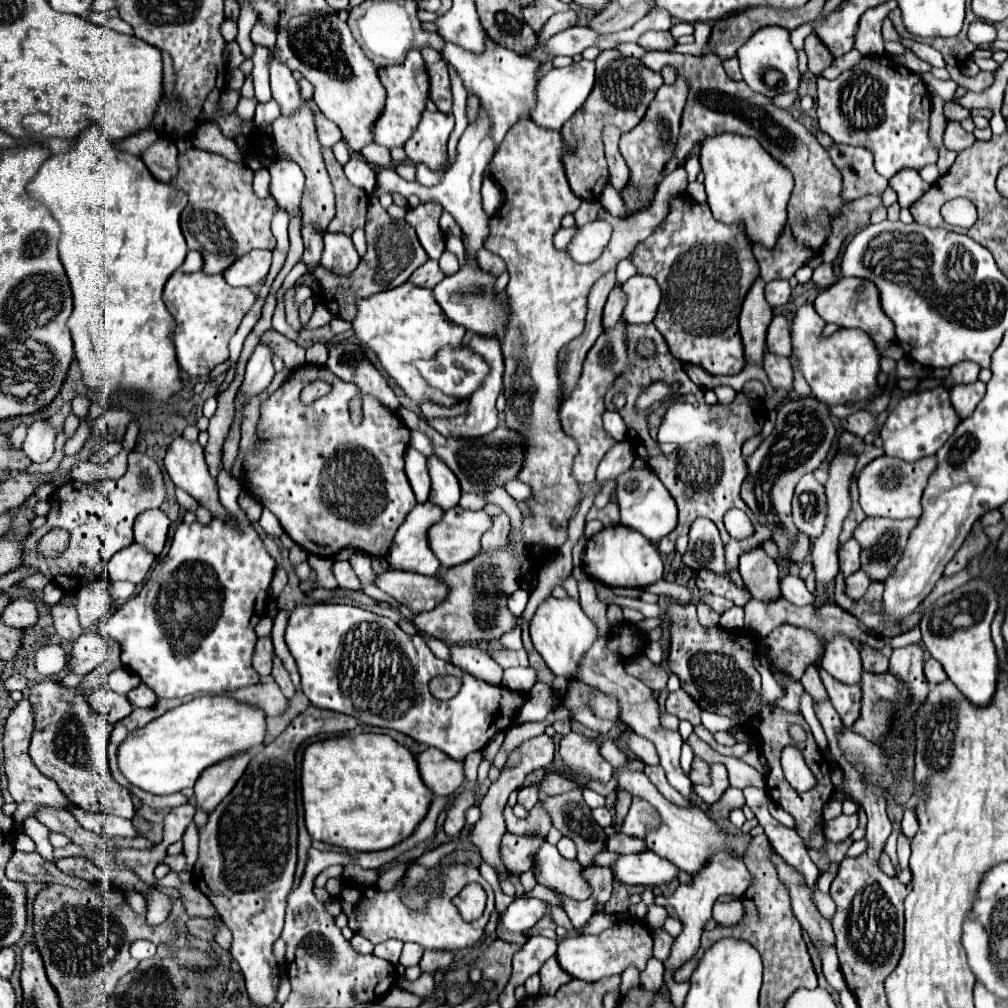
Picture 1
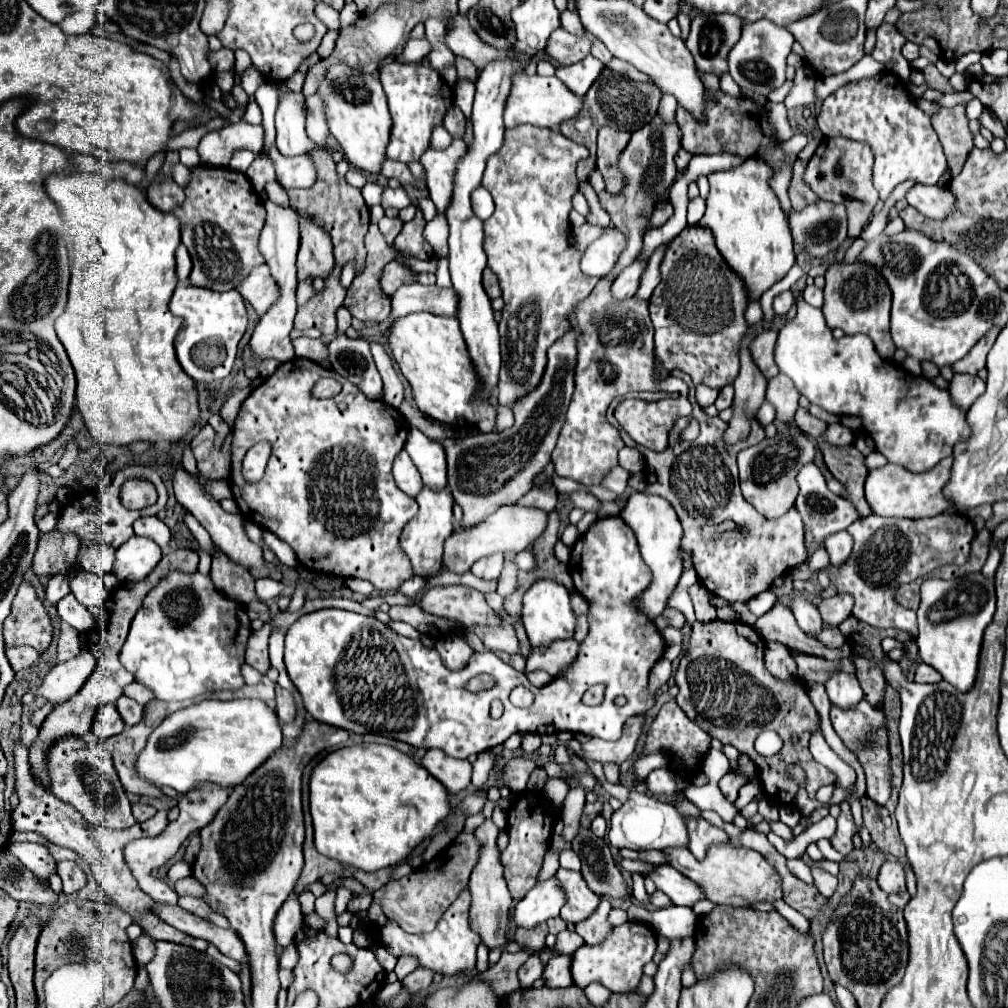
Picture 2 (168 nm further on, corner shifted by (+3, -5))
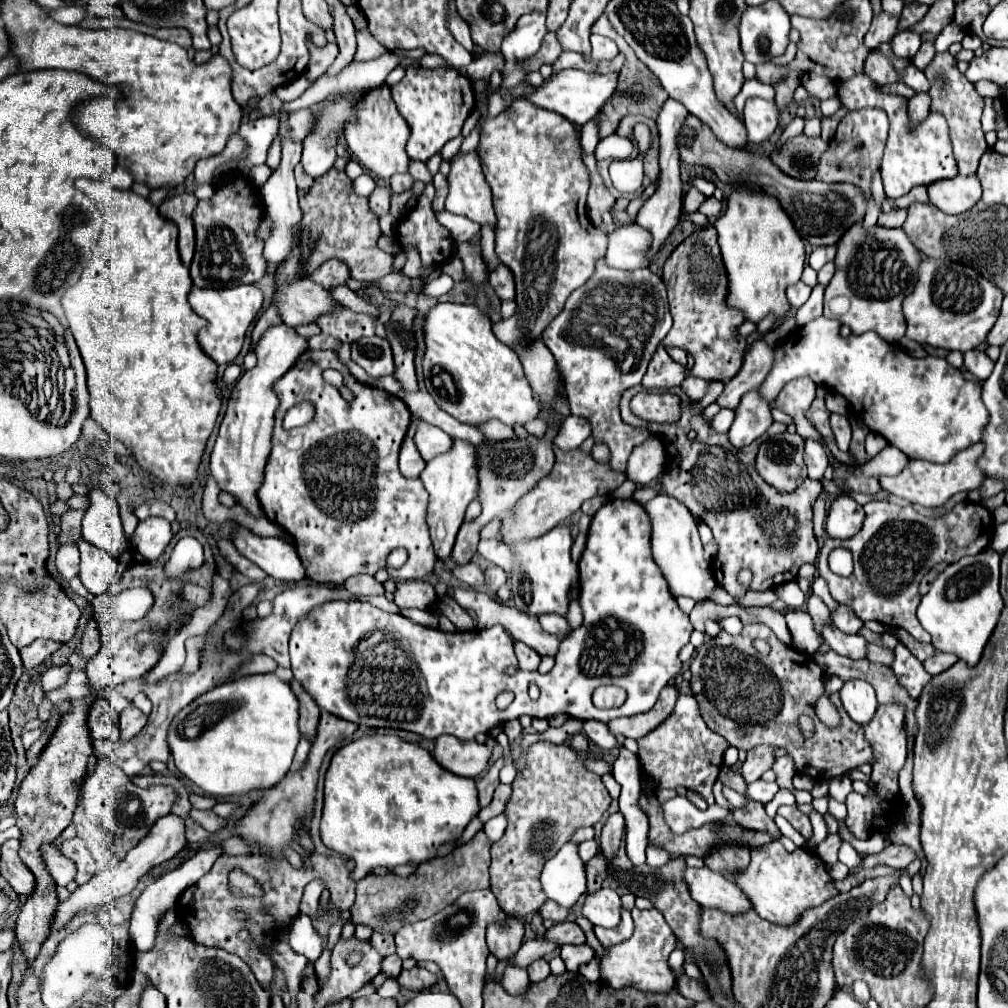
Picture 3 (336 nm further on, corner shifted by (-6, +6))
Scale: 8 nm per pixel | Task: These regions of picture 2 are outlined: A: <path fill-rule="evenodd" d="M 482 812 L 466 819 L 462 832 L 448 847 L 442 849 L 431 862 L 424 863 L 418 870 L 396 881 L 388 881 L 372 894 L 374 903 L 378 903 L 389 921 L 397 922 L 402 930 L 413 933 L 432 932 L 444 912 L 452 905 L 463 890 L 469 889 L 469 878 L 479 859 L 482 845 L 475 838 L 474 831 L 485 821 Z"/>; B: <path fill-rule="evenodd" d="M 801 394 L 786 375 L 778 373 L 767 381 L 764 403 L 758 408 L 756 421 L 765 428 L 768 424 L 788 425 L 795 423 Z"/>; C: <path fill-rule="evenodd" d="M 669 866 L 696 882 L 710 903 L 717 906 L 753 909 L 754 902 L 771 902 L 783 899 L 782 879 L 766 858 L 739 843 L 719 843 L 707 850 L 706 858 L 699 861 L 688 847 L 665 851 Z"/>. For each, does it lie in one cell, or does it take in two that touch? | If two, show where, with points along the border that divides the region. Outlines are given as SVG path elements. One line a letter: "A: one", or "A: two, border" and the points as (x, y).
A: one
B: two, border (765, 398), (775, 411), (775, 421)
C: one

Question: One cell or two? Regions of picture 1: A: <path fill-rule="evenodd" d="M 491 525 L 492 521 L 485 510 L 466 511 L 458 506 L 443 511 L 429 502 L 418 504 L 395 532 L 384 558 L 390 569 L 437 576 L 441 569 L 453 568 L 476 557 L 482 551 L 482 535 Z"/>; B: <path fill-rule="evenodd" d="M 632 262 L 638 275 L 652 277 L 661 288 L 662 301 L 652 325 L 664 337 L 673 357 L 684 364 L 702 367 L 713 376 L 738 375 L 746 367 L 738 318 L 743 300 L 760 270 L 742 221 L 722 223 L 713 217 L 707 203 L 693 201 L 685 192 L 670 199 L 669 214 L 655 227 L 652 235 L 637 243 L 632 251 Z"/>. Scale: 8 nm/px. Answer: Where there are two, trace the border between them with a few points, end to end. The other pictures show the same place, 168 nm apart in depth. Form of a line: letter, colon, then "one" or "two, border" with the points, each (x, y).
A: two, border (444, 511), (440, 518), (428, 528), (426, 533), (428, 546), (441, 568)
B: one

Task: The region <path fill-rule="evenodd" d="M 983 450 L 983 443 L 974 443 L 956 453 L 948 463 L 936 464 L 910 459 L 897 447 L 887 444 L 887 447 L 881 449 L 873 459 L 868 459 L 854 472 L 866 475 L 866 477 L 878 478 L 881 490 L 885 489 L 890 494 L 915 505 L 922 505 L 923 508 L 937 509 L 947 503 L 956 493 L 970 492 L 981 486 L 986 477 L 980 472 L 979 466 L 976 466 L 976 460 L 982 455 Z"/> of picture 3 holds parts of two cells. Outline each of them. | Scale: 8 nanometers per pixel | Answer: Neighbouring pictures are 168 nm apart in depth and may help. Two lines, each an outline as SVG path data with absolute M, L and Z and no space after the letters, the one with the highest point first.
M974 443L966 449L956 453L948 463L936 464L919 459L910 459L907 466L898 475L883 475L878 478L881 490L885 489L890 494L910 501L915 505L922 505L923 508L937 509L947 503L956 493L973 491L981 486L985 474L981 473L976 460L982 455L983 443Z
M887 444L887 447L881 449L873 459L868 459L854 472L875 478L886 474L889 476L898 475L907 466L909 460L910 458L903 451L891 444Z

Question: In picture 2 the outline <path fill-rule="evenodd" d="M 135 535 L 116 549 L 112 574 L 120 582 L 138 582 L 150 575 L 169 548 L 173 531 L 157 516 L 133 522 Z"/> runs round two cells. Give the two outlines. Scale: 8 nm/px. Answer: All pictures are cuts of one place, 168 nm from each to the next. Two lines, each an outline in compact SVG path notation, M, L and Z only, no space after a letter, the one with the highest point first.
M145 515L133 522L135 535L143 536L154 540L164 551L168 550L169 542L173 536L173 531L168 525L160 520L157 516Z
M132 535L120 548L116 549L111 573L119 583L138 582L158 567L164 552L154 540Z

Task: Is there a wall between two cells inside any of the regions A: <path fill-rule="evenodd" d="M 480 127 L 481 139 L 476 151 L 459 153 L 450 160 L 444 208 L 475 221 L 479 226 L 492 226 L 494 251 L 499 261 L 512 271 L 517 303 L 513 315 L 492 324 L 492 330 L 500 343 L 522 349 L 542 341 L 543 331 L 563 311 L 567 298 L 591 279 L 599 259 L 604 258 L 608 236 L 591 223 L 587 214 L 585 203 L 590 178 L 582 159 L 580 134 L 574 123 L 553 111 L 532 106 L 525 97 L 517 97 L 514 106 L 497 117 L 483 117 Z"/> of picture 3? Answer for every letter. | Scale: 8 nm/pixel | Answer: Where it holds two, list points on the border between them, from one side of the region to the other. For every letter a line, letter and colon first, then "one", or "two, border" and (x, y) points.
A: two, border (476, 149), (484, 179), (491, 192), (495, 216), (495, 226), (493, 229)

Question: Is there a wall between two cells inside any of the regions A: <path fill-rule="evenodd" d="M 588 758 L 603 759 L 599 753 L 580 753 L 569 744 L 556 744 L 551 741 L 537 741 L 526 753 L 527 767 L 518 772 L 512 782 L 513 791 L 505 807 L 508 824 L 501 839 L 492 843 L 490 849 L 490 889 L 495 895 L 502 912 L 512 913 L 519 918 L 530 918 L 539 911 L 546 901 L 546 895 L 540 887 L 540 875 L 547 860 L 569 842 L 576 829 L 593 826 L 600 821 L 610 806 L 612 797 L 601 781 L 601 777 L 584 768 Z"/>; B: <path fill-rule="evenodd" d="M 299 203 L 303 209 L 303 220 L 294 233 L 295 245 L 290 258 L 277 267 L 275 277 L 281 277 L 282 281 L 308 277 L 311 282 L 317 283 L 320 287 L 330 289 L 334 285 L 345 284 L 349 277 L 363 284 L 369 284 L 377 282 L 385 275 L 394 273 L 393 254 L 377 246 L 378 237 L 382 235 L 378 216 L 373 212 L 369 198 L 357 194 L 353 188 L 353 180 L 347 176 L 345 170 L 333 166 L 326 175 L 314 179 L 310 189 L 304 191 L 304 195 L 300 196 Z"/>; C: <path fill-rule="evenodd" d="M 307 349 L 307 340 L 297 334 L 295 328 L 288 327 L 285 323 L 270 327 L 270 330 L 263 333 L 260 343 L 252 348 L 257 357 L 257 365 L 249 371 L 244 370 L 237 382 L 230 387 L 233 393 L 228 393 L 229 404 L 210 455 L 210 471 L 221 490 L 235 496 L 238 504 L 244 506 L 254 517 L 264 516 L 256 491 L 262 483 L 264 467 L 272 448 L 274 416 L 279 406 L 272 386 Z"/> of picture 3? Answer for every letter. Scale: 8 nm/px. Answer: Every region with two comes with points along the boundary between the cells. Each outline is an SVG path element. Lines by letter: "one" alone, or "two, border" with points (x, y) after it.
A: one
B: two, border (307, 276), (324, 260), (331, 257), (338, 258), (348, 268), (350, 276)
C: one

